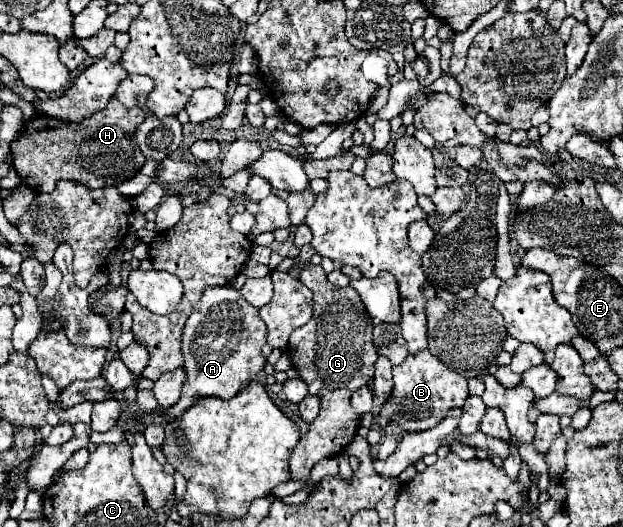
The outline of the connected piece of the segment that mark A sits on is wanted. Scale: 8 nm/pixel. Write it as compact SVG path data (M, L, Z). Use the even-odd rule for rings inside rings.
M212 286L208 288L200 302L194 304L184 332L182 332L182 356L186 380L182 386L180 400L168 410L158 410L166 414L168 420L180 418L184 410L200 398L214 396L230 400L240 392L240 388L252 380L266 364L262 356L262 344L266 342L266 324L258 316L258 308L250 306L238 290L232 286Z

